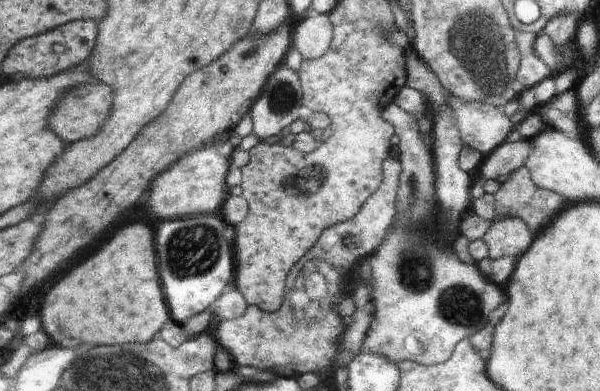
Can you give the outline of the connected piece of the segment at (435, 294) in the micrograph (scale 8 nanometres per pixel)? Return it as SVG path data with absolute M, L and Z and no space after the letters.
M396 105L384 108L382 117L397 130L402 176L394 227L370 259L370 279L362 279L358 271L351 275L353 291L364 287L362 283L370 285L375 309L359 353L438 365L450 360L463 340L488 323L488 315L504 301L504 295L476 269L476 263L464 265L442 235L436 166L431 145L422 137L421 122Z

